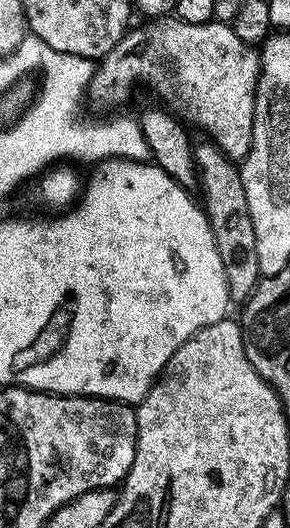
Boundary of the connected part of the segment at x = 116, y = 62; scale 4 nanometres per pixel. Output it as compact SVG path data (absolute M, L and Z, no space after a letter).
M157 19L147 24L151 25L145 25L142 29L130 28L120 43L99 61L93 76L91 97L105 105L121 105L128 99L133 81L142 81L158 89L169 100L168 108L178 118L184 119L194 130L202 129L205 132L202 134L214 141L231 160L238 163L244 161L251 147L251 131L255 123L255 95L261 74L258 50L243 43L243 39L235 35L232 24L216 19L207 23Z

